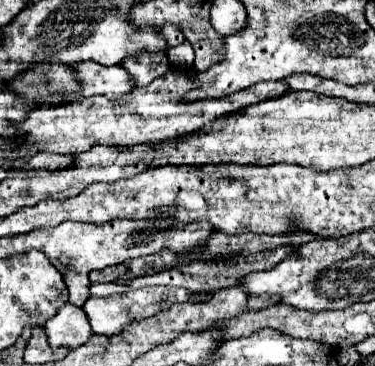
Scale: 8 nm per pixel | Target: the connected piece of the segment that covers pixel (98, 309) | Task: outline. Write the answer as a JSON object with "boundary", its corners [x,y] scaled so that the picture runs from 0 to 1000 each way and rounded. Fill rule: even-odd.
{"boundary":[[[411,779],[411,784],[373,784],[373,790],[352,790],[341,784],[336,801],[315,801],[315,806],[293,806],[293,811],[240,811],[219,844],[240,877],[240,893],[256,915],[325,915],[331,893],[357,883],[357,877],[373,877],[373,872],[389,872],[389,866],[405,866],[416,861],[421,850],[437,850],[443,839],[459,839],[459,828],[491,828],[491,822],[507,822],[517,801],[491,790],[491,784],[437,784],[437,779]]]}

